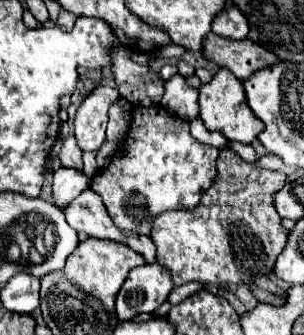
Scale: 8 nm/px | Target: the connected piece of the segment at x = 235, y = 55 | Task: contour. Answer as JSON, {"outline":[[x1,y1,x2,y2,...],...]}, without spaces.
{"outline":[[213,32,205,38,203,56,223,68,229,68,241,82,245,82,245,78,249,78,257,70,269,68,273,64,281,64,281,60,273,52,251,42,249,38,231,40,217,36]]}

